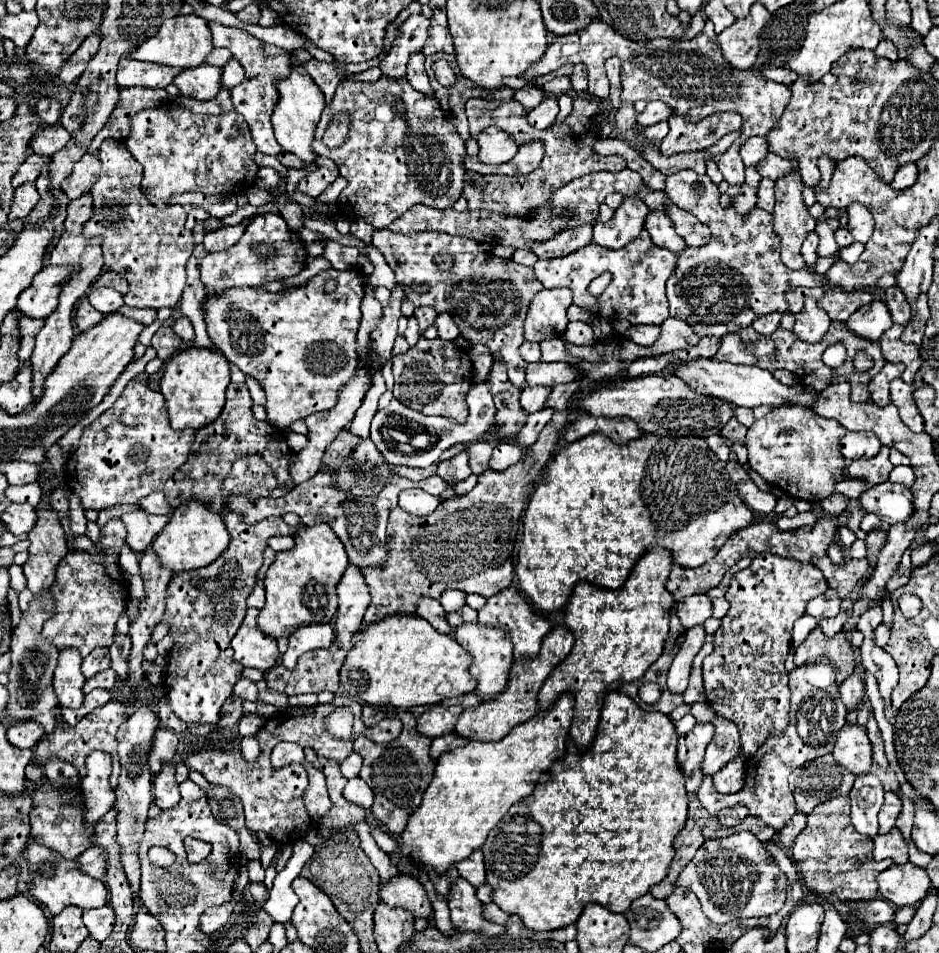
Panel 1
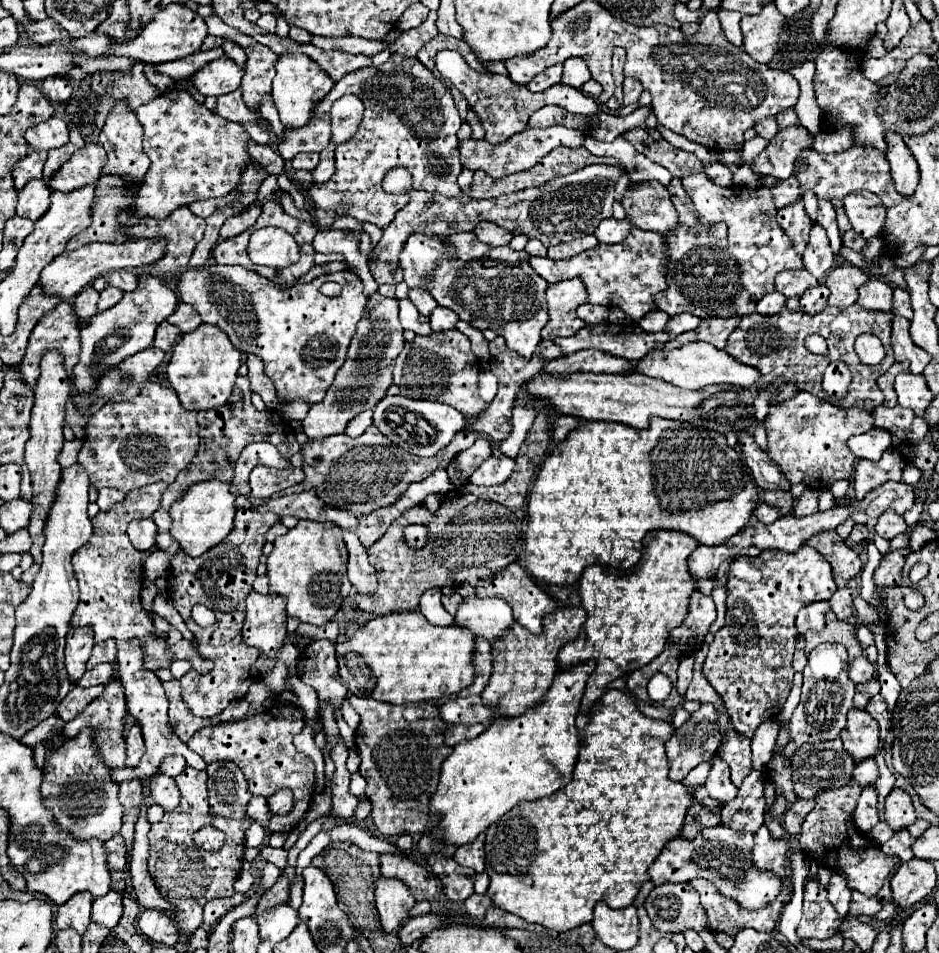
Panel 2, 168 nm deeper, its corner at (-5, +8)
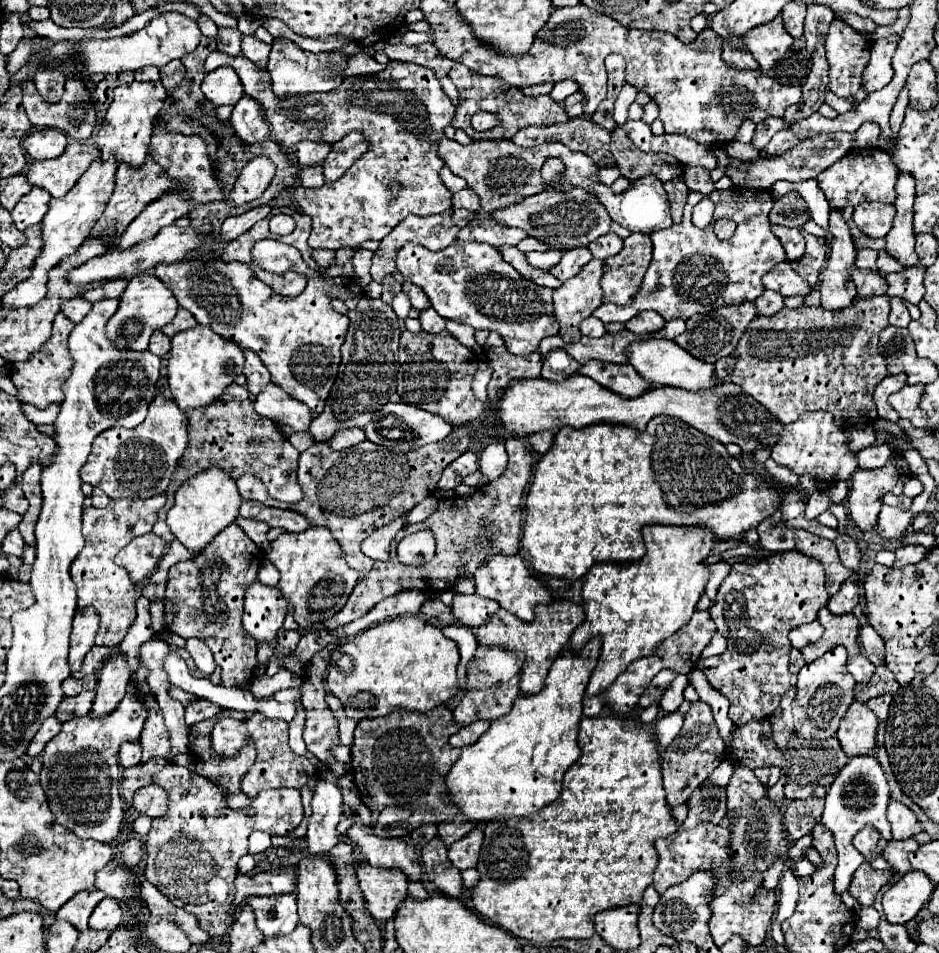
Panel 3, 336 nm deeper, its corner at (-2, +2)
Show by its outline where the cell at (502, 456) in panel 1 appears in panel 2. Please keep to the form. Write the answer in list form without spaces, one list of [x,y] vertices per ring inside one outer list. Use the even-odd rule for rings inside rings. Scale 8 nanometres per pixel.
[[[496,445],[492,447],[492,455],[470,475],[470,483],[474,485],[496,485],[504,483],[514,471],[514,459],[504,455]]]

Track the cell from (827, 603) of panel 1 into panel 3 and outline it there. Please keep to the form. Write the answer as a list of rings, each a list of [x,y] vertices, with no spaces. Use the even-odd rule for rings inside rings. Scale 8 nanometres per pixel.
[[[813,621],[813,623],[799,625],[799,627],[791,629],[791,633],[789,633],[789,641],[791,641],[791,647],[795,647],[795,649],[803,649],[805,645],[815,643],[821,635],[823,635],[823,627],[819,625],[819,621]]]

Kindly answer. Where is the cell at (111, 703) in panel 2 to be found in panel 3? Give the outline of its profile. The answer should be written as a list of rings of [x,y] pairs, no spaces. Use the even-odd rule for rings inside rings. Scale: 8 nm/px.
[[[119,649],[113,651],[111,659],[103,665],[103,669],[99,671],[99,677],[97,677],[97,689],[95,689],[97,697],[95,697],[93,709],[91,709],[93,717],[109,715],[119,705],[119,701],[125,695],[131,675],[133,675],[133,671],[127,665],[127,659],[123,659],[123,653],[119,653]]]

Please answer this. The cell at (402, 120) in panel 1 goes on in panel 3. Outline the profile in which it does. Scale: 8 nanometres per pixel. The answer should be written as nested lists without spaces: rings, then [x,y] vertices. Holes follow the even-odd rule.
[[[213,51],[205,61],[205,71],[215,71],[223,65],[237,71],[244,93],[261,105],[269,125],[273,125],[277,141],[291,155],[293,163],[293,145],[303,139],[333,143],[349,131],[361,131],[371,141],[371,149],[359,159],[359,163],[353,163],[343,179],[325,183],[319,189],[295,189],[295,201],[303,213],[311,217],[311,249],[337,251],[347,245],[359,247],[367,239],[381,241],[411,213],[427,217],[451,209],[451,191],[439,179],[439,169],[445,163],[437,155],[437,143],[443,137],[443,129],[453,121],[455,105],[445,95],[429,67],[405,63],[405,77],[401,79],[393,79],[389,67],[377,75],[347,77],[347,83],[331,93],[275,99],[269,73],[261,71],[257,63],[243,55],[231,57]],[[391,183],[401,185],[397,195],[391,193]]]

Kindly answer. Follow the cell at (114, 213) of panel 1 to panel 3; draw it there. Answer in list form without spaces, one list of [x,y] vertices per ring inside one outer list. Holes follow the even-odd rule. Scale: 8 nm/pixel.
[[[127,83],[115,89],[115,99],[107,109],[99,133],[97,133],[97,147],[101,151],[101,159],[115,157],[119,163],[125,161],[133,167],[141,167],[143,159],[147,157],[147,147],[153,135],[153,119],[157,111],[161,111],[167,91],[161,83]]]

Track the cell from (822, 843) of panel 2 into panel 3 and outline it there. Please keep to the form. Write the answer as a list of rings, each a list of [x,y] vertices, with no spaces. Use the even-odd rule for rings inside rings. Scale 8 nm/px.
[[[861,865],[851,881],[849,893],[861,903],[861,905],[873,905],[877,893],[881,887],[885,887],[891,881],[893,873],[891,871],[879,871],[873,869],[871,865]]]

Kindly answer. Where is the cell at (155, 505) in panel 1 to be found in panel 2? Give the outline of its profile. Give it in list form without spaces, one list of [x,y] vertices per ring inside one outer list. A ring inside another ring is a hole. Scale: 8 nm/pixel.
[[[166,483],[146,485],[142,489],[132,491],[122,503],[114,505],[112,509],[100,511],[92,519],[94,535],[84,547],[80,547],[72,555],[72,567],[80,587],[80,603],[74,611],[74,617],[70,619],[70,627],[92,629],[96,643],[104,643],[110,637],[112,639],[138,637],[142,643],[144,667],[150,671],[158,667],[168,667],[172,659],[168,653],[168,645],[164,643],[164,637],[158,639],[154,635],[152,621],[146,617],[146,611],[140,605],[144,553],[140,553],[130,545],[130,539],[126,535],[126,525],[136,517],[152,517],[152,513],[160,507],[164,489]]]

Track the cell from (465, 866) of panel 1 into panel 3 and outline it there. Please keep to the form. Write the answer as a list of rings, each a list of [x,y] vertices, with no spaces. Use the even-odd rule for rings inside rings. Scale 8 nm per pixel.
[[[475,827],[471,833],[467,833],[463,839],[455,841],[449,847],[449,859],[457,869],[469,869],[477,865],[479,849],[483,843],[483,831]]]

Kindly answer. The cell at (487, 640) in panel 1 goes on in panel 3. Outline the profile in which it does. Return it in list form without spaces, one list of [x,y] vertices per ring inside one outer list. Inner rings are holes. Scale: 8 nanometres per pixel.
[[[457,593],[453,597],[451,611],[459,619],[461,625],[469,629],[479,629],[483,623],[489,621],[489,615],[493,615],[499,609],[499,603],[493,599],[485,599],[479,595],[461,595]]]

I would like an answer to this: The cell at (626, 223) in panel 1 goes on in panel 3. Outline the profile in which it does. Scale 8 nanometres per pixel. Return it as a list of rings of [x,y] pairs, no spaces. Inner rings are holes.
[[[607,233],[599,239],[595,239],[593,243],[589,243],[589,251],[593,253],[595,259],[607,259],[617,255],[623,249],[623,241],[615,235],[615,233]]]

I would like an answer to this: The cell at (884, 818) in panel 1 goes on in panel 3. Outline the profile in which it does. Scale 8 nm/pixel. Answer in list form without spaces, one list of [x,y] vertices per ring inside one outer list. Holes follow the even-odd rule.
[[[899,801],[889,803],[887,819],[891,823],[893,839],[909,839],[909,837],[917,835],[919,831],[923,831],[923,827],[917,821],[915,813],[909,807],[905,807],[903,803],[899,803]]]

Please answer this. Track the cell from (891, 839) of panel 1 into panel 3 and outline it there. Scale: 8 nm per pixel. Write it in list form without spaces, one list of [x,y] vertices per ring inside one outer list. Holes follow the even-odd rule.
[[[905,839],[905,841],[889,841],[887,847],[883,849],[883,859],[899,873],[905,875],[909,871],[909,859],[907,855],[915,851],[919,845],[915,839]]]

